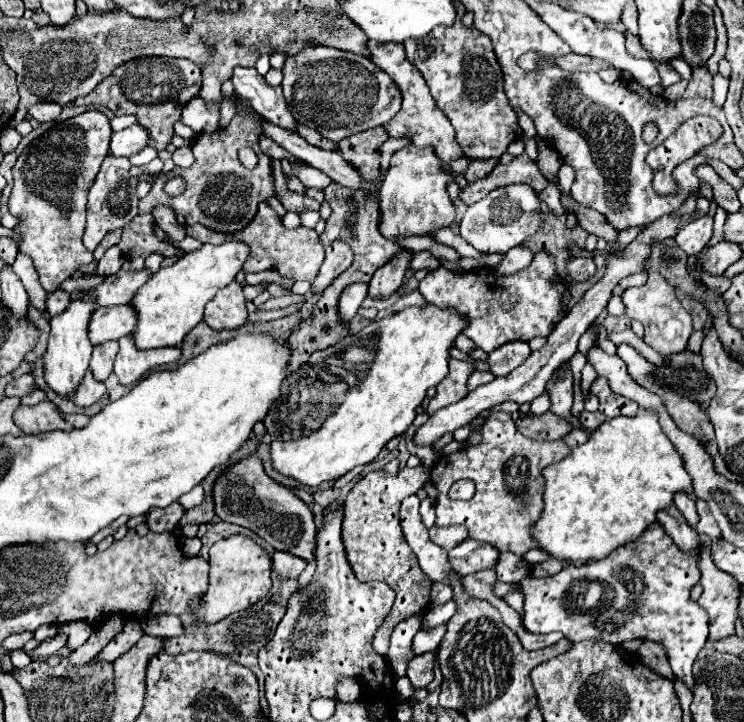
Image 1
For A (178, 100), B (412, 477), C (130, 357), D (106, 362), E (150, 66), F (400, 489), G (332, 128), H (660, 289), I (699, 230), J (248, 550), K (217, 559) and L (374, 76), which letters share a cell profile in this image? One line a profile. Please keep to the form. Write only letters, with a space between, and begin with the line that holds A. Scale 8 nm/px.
A E
B F
C
D
G L
H
I
J K

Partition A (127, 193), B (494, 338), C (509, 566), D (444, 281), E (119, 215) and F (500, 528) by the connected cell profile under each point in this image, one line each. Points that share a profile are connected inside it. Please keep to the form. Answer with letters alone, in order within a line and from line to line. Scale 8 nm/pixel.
A E
B D
C
F

